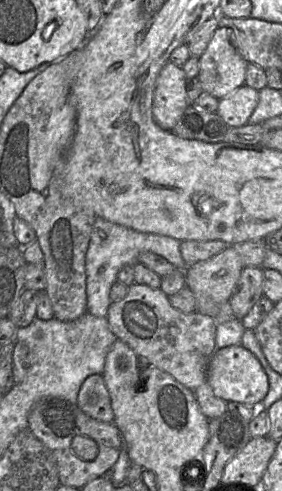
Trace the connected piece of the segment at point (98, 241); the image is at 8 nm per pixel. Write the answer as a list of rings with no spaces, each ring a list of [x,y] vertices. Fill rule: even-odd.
[[[97,218],[86,254],[87,311],[96,317],[107,317],[108,310],[113,303],[110,297],[111,288],[117,281],[119,271],[125,265],[137,263],[138,256],[142,252],[153,252],[165,258],[177,269],[186,269],[188,266],[181,256],[180,243],[181,241],[170,236],[139,232],[103,218]]]

